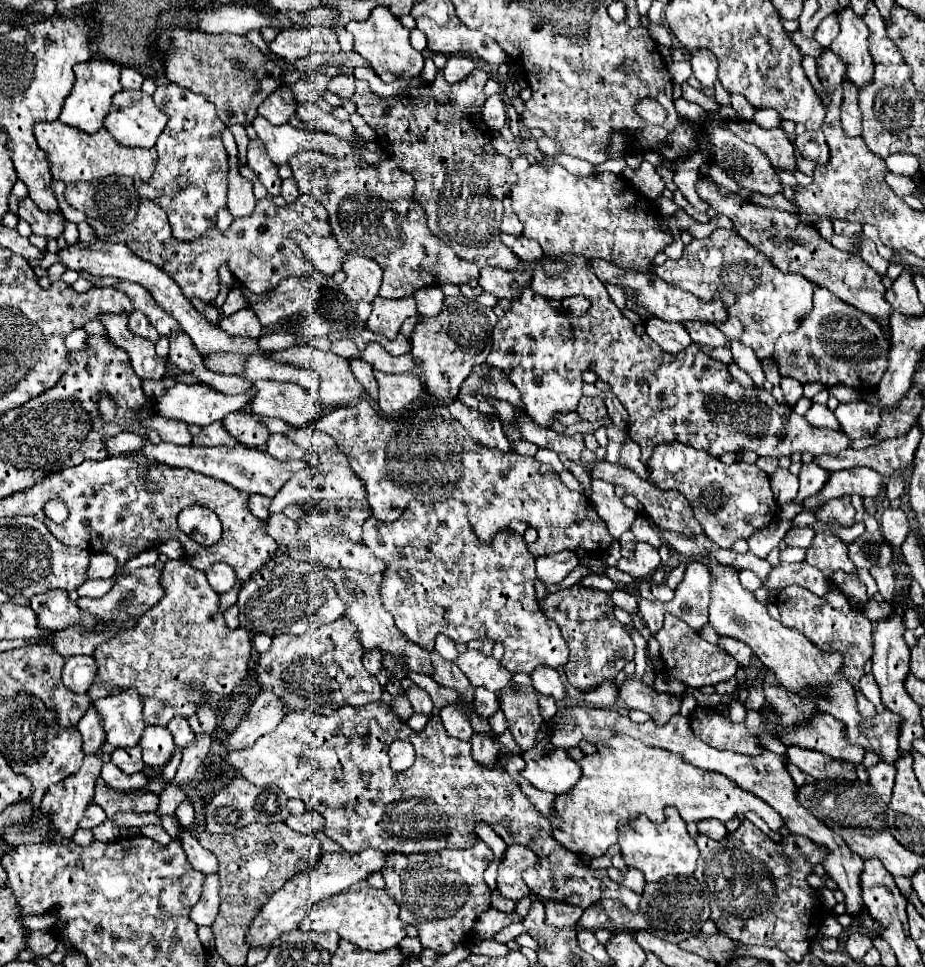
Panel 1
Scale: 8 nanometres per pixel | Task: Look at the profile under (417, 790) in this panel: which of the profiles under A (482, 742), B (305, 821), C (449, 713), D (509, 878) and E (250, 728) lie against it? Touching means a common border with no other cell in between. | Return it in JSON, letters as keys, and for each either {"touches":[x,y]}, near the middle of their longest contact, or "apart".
{"A":{"touches":[476,761]},"B":{"touches":[320,814]},"C":{"touches":[449,734]},"D":{"touches":[528,867]},"E":{"touches":[261,736]}}

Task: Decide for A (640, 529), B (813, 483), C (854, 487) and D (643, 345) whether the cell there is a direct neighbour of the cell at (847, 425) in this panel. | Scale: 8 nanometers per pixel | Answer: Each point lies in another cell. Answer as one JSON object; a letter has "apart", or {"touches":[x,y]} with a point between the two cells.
{"A":"apart","B":"apart","C":"apart","D":{"touches":[846,434]}}

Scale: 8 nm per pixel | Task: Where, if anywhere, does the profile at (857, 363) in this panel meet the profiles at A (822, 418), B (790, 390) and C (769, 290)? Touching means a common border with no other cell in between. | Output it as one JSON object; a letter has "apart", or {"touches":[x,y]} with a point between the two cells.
{"A":"apart","B":{"touches":[793,378]},"C":{"touches":[798,323]}}

